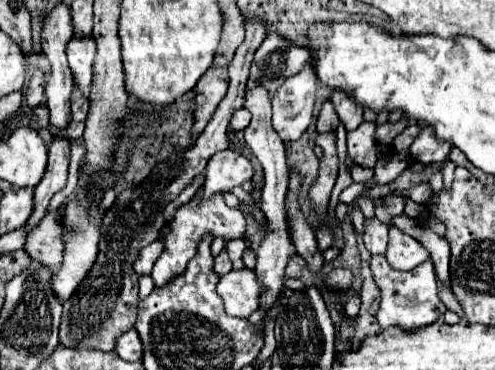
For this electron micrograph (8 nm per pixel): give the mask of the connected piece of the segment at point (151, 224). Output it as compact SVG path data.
M262 18L246 20L246 38L236 48L236 54L228 66L230 88L226 96L222 98L222 102L218 104L206 130L198 136L198 142L186 152L172 154L166 160L158 162L144 182L122 190L116 202L112 204L112 208L104 212L104 222L100 228L98 258L92 264L86 278L76 288L76 292L64 302L60 342L66 348L88 348L88 350L110 352L116 346L114 344L116 336L134 328L132 322L136 320L136 302L138 302L138 274L134 272L134 262L142 246L158 240L160 228L164 226L164 216L162 216L164 206L170 200L174 200L194 180L194 176L204 172L206 162L212 154L226 150L230 146L226 128L230 124L232 114L244 104L244 90L246 90L248 76L250 76L250 64L252 64L256 48L266 38L266 32L268 32L266 22Z

